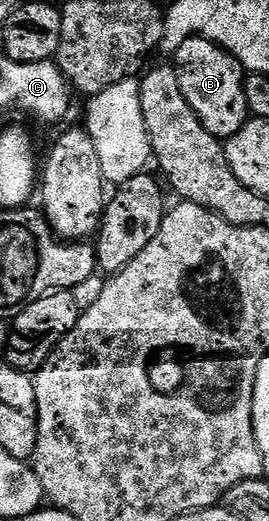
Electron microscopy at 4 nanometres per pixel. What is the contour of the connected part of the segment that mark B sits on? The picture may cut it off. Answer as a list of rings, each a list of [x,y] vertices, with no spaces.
[[[202,36],[184,40],[179,50],[172,53],[171,64],[177,70],[179,90],[183,90],[183,98],[187,98],[199,122],[203,122],[203,130],[207,130],[207,134],[224,142],[250,119],[245,93],[247,73],[232,54],[224,52],[215,42],[205,40]]]

